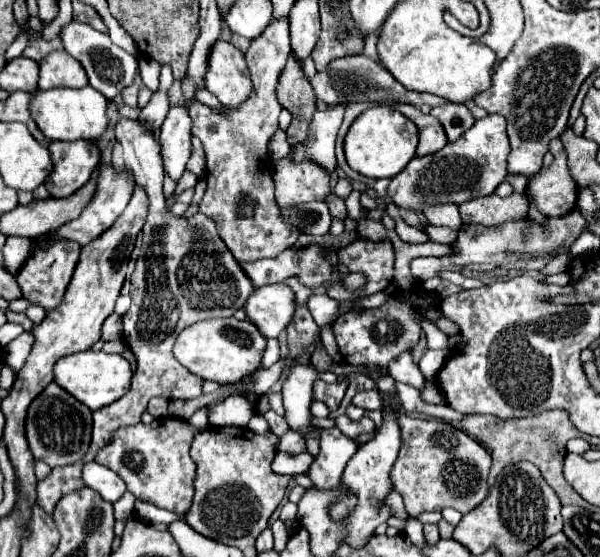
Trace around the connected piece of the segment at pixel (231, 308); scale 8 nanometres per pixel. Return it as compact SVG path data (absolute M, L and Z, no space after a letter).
M119 117L115 125L115 137L123 145L127 171L135 175L137 185L143 187L149 197L149 215L143 225L143 245L131 275L131 307L121 317L123 341L135 353L137 373L133 375L131 391L119 403L111 403L92 414L92 441L87 455L77 463L53 468L47 479L37 483L37 505L47 515L53 515L53 509L63 495L85 487L81 479L83 463L95 461L95 455L107 443L111 443L111 435L119 427L139 423L141 413L147 409L151 397L159 395L167 401L189 401L203 395L203 379L195 377L173 357L173 343L185 327L197 321L231 317L237 309L245 307L249 295L253 293L251 279L243 275L243 267L239 267L239 261L231 255L231 251L227 251L223 239L219 239L219 231L211 217L201 213L191 217L177 217L167 209L167 201L163 197L165 175L159 143L153 137L153 131L147 129L141 121Z

